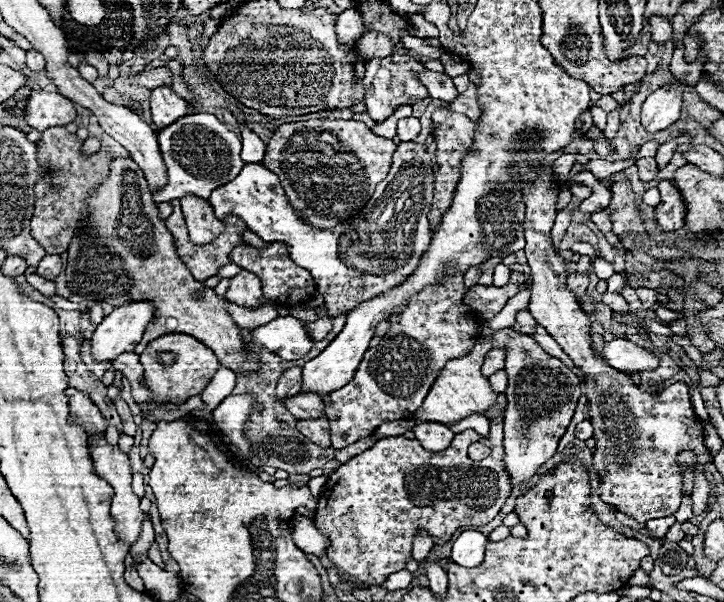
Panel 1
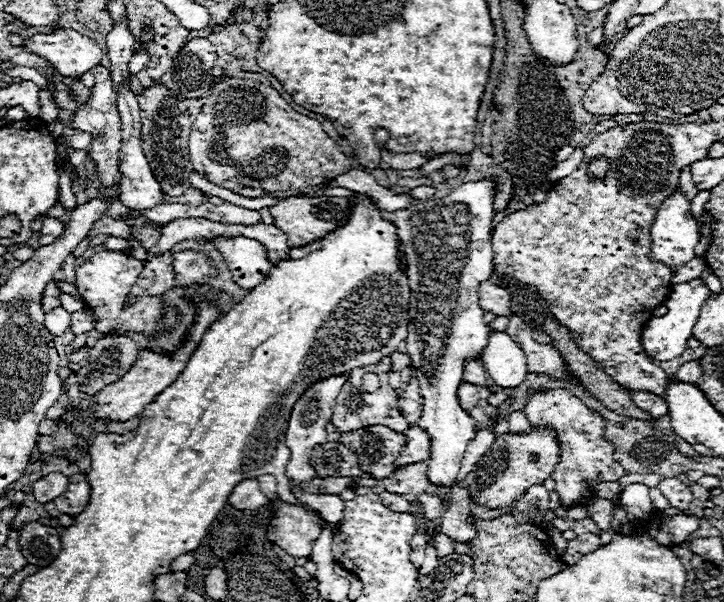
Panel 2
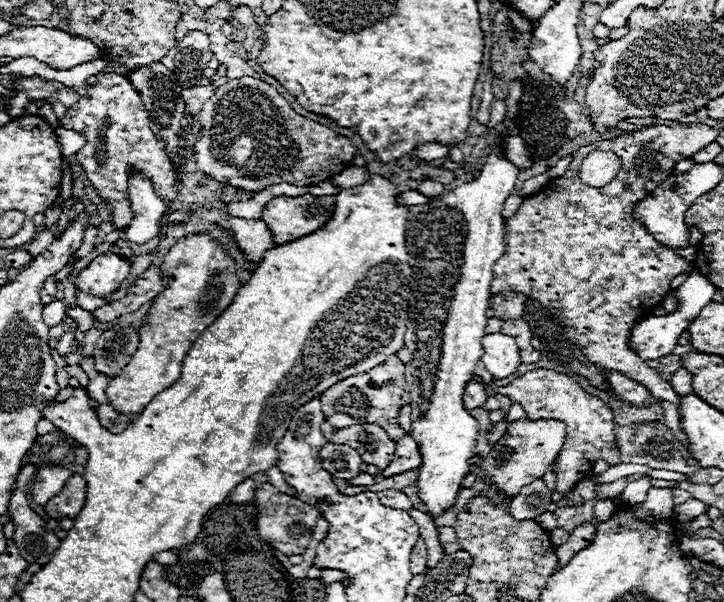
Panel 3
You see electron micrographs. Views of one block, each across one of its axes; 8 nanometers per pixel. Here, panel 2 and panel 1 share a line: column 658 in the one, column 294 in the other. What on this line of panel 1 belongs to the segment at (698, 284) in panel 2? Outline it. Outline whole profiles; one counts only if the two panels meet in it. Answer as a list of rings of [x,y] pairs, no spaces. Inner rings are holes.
[[[278,316],[270,324],[258,326],[254,332],[250,332],[250,338],[254,344],[264,346],[284,360],[300,360],[314,346],[306,330],[306,322],[294,316]]]

